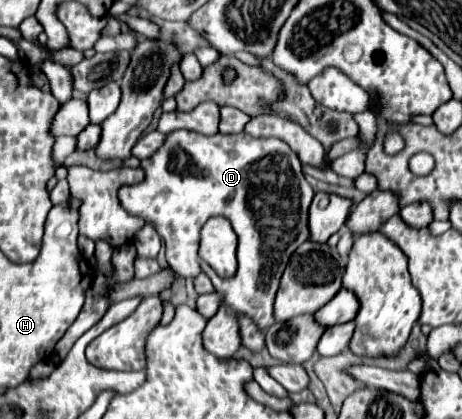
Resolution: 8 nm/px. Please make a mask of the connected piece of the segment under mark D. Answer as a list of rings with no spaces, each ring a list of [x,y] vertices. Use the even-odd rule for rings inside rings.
[[[180,129],[166,135],[166,143],[150,159],[142,161],[142,169],[146,171],[146,179],[138,185],[122,187],[120,201],[128,213],[154,223],[156,231],[166,243],[168,265],[182,277],[196,277],[200,273],[198,265],[200,229],[214,215],[226,217],[238,235],[238,271],[230,279],[220,279],[208,265],[204,265],[204,273],[210,277],[214,289],[224,295],[228,307],[244,315],[250,315],[260,329],[270,327],[274,323],[272,303],[278,289],[278,281],[288,265],[290,255],[296,251],[298,245],[308,241],[308,207],[312,203],[314,191],[302,175],[298,155],[282,139],[276,137],[256,139],[248,133],[236,135],[216,133],[206,137],[194,131]],[[264,231],[282,231],[282,235],[278,235],[278,239],[268,239],[270,235]],[[262,247],[276,247],[276,255],[264,253]]]

